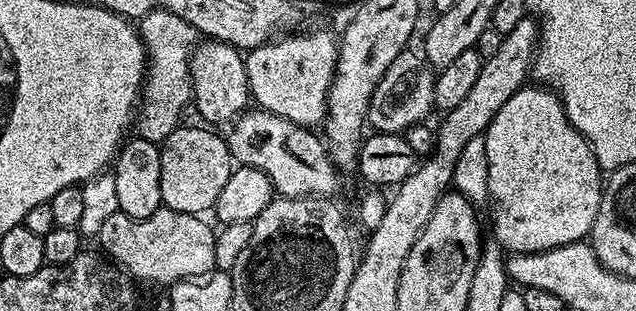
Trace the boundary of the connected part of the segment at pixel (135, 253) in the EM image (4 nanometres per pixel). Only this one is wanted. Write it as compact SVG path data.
M120 212L112 213L102 220L101 227L97 230L97 238L102 246L100 249L138 283L150 282L153 286L168 288L179 280L206 274L217 266L217 236L214 227L211 228L204 222L204 217L195 214L176 215L177 238L153 238L157 230L152 226L152 221L128 218Z

